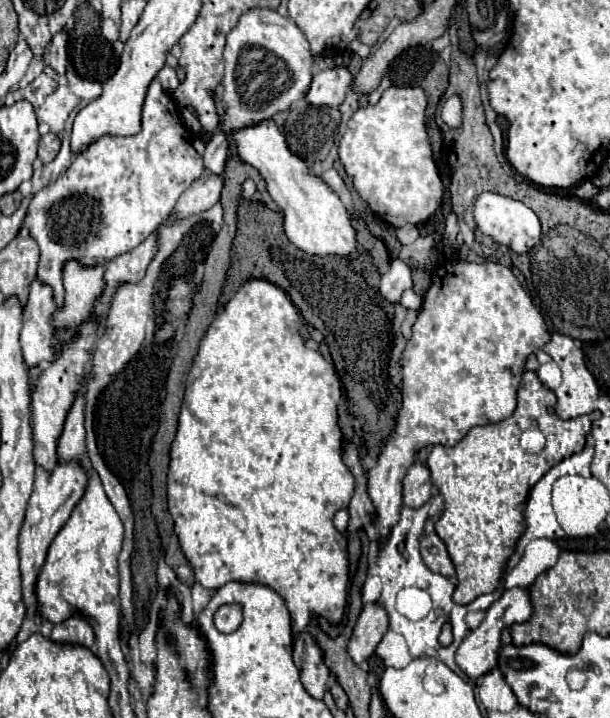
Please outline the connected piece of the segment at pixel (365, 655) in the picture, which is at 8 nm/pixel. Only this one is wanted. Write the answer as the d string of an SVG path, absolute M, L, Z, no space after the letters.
M378 602L366 604L354 626L354 634L348 642L348 654L352 656L352 660L356 664L360 664L362 660L368 660L386 632L388 632L386 610Z

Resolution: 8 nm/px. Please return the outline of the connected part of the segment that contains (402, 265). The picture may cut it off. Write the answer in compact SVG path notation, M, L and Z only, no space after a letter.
M394 260L392 266L388 268L388 272L384 272L380 276L380 296L390 302L396 304L400 300L400 294L412 288L412 278L410 278L410 266L402 260Z

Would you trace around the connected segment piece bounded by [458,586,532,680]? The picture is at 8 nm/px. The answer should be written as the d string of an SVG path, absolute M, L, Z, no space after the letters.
M518 586L506 590L486 612L482 624L476 630L470 630L470 634L464 638L464 642L458 648L458 666L468 674L468 678L478 678L486 672L490 672L496 666L498 660L498 650L500 650L500 634L504 628L518 624L518 622L528 622L532 616L532 602L530 602L530 588Z

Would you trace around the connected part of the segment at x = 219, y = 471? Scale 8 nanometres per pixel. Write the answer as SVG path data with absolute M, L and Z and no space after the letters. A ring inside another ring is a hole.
M248 280L236 290L236 294L230 298L224 310L216 314L214 322L204 334L198 346L198 354L194 356L194 362L186 376L184 402L178 416L178 432L172 442L170 470L168 470L168 508L174 518L182 552L186 554L196 574L196 580L208 590L218 590L228 582L248 582L248 584L262 584L272 588L286 602L294 636L308 632L312 616L326 618L330 624L340 624L344 618L348 568L350 568L348 540L344 534L340 534L334 528L332 518L340 508L346 508L350 504L350 498L354 492L354 478L342 462L342 432L338 428L338 414L336 414L336 406L342 398L340 380L332 362L326 362L320 356L320 352L308 350L304 346L304 340L300 336L302 322L304 320L298 308L290 302L286 292L268 280Z

